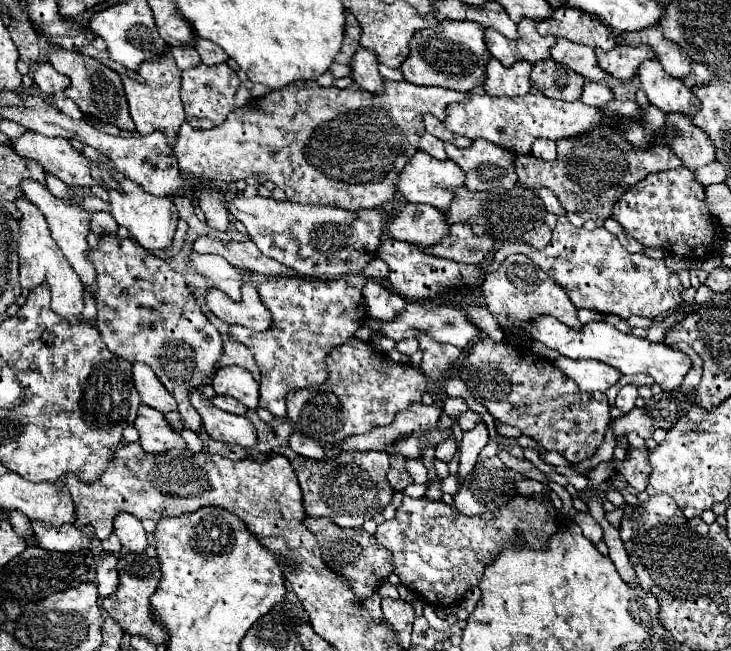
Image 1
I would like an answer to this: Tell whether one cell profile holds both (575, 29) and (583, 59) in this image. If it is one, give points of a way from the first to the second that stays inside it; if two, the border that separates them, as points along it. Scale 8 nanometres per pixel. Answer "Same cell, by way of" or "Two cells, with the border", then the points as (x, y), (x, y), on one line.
Two cells, with the border (557, 38), (564, 37), (564, 39), (568, 39), (568, 41), (573, 41), (574, 43), (579, 43), (582, 45), (587, 45), (588, 47), (595, 48)

